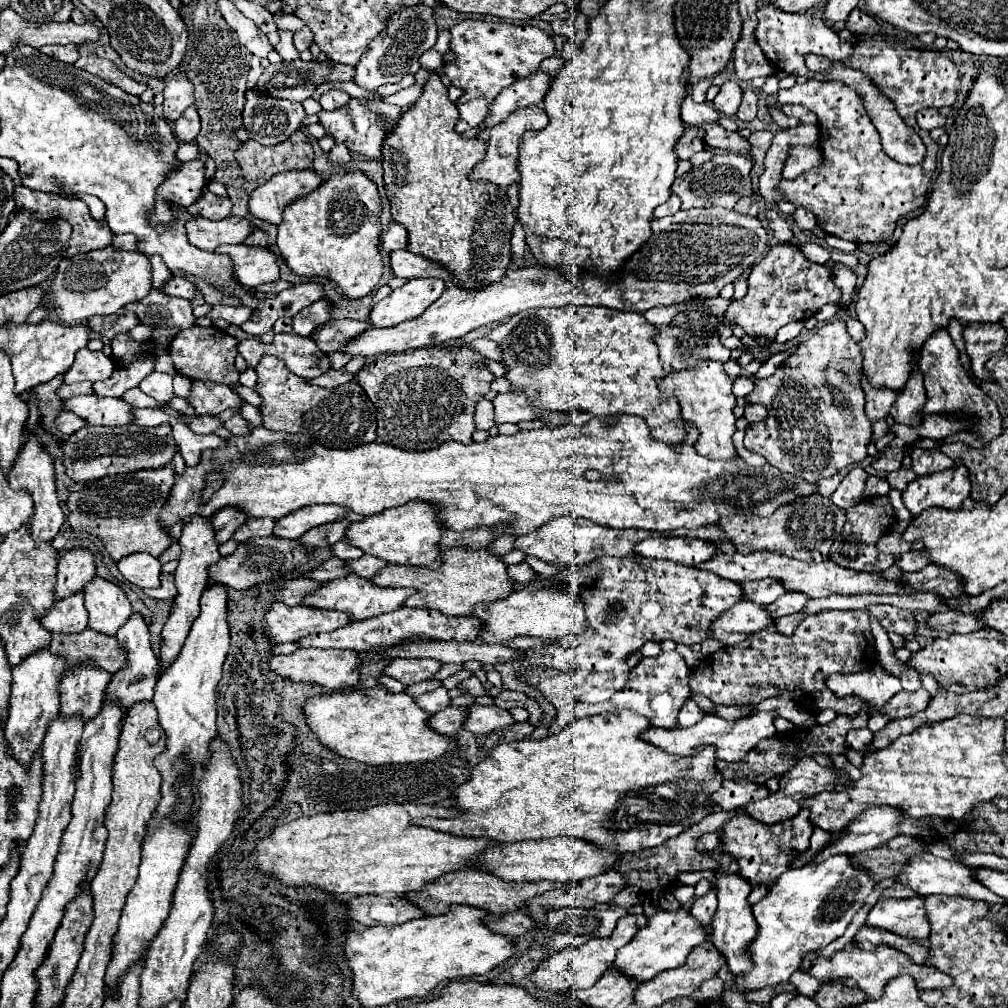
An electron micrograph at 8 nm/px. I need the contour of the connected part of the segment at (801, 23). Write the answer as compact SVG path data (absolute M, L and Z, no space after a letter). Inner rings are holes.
M764 6L758 10L758 26L756 26L756 40L764 52L764 56L772 62L778 72L786 72L792 76L812 76L818 80L832 80L826 72L812 72L804 64L806 54L818 54L832 62L830 68L842 66L842 60L852 54L852 44L842 42L836 32L832 32L822 18L810 14L784 14L774 6Z

